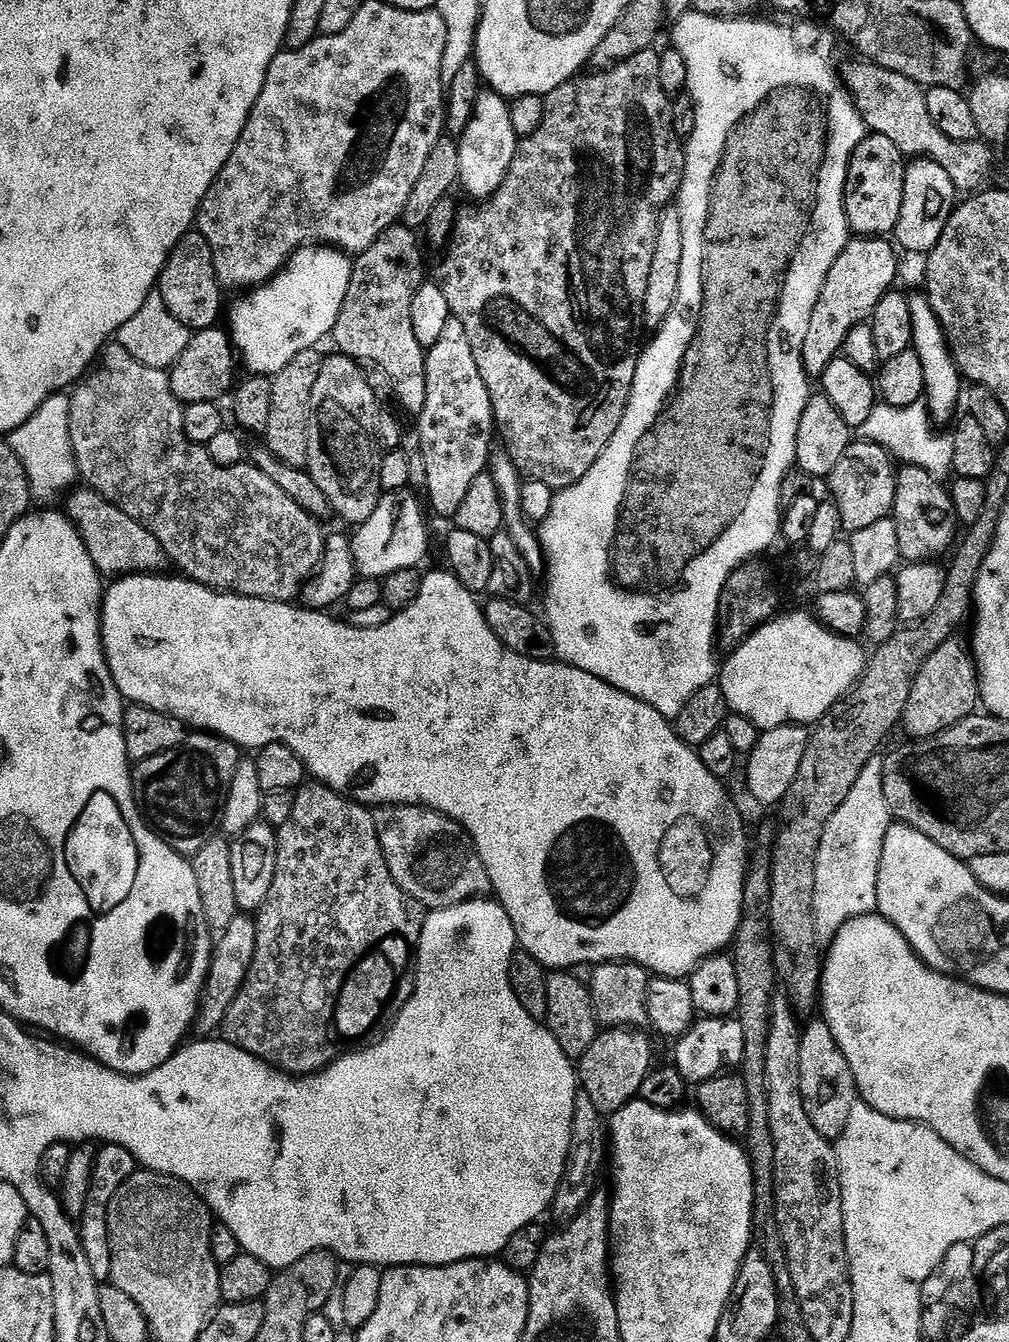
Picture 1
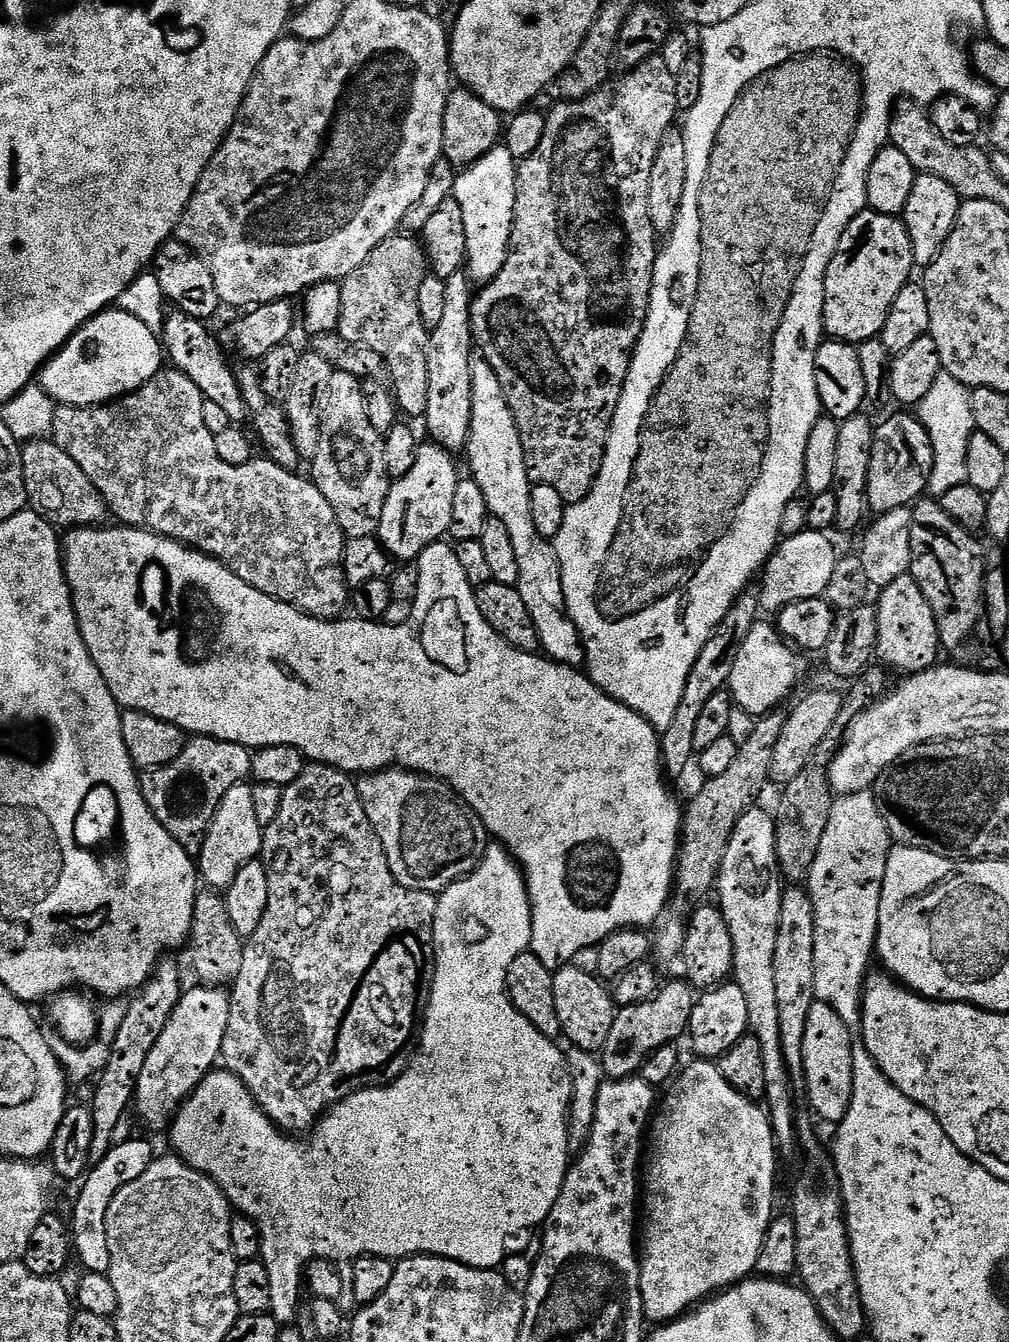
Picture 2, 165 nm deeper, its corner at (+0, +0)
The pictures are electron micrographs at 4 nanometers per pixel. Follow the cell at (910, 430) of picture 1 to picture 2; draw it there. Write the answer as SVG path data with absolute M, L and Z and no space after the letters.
M942 370L935 378L928 394L917 405L918 419L927 430L934 456L927 487L927 493L931 497L942 497L948 490L967 483L966 454L969 438L975 431L970 393L971 389Z

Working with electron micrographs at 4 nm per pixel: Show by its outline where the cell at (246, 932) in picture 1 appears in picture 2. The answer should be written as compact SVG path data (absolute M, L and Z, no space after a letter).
M224 986L195 987L189 992L188 989L181 991L178 1006L174 1006L170 1014L170 1022L166 1022L158 1042L154 1042L146 1057L142 1074L138 1074L134 1112L136 1108L137 1114L148 1124L167 1121L220 1060L222 1038L226 1038L226 1026L230 1022L232 997Z

